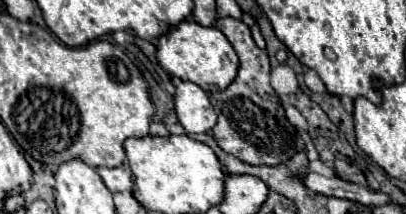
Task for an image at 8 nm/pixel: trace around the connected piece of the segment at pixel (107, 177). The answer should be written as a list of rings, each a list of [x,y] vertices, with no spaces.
[[[119,165],[119,167],[113,167],[113,169],[97,167],[97,173],[101,175],[103,183],[107,185],[107,189],[111,193],[115,193],[115,191],[129,191],[133,187],[129,165]]]

